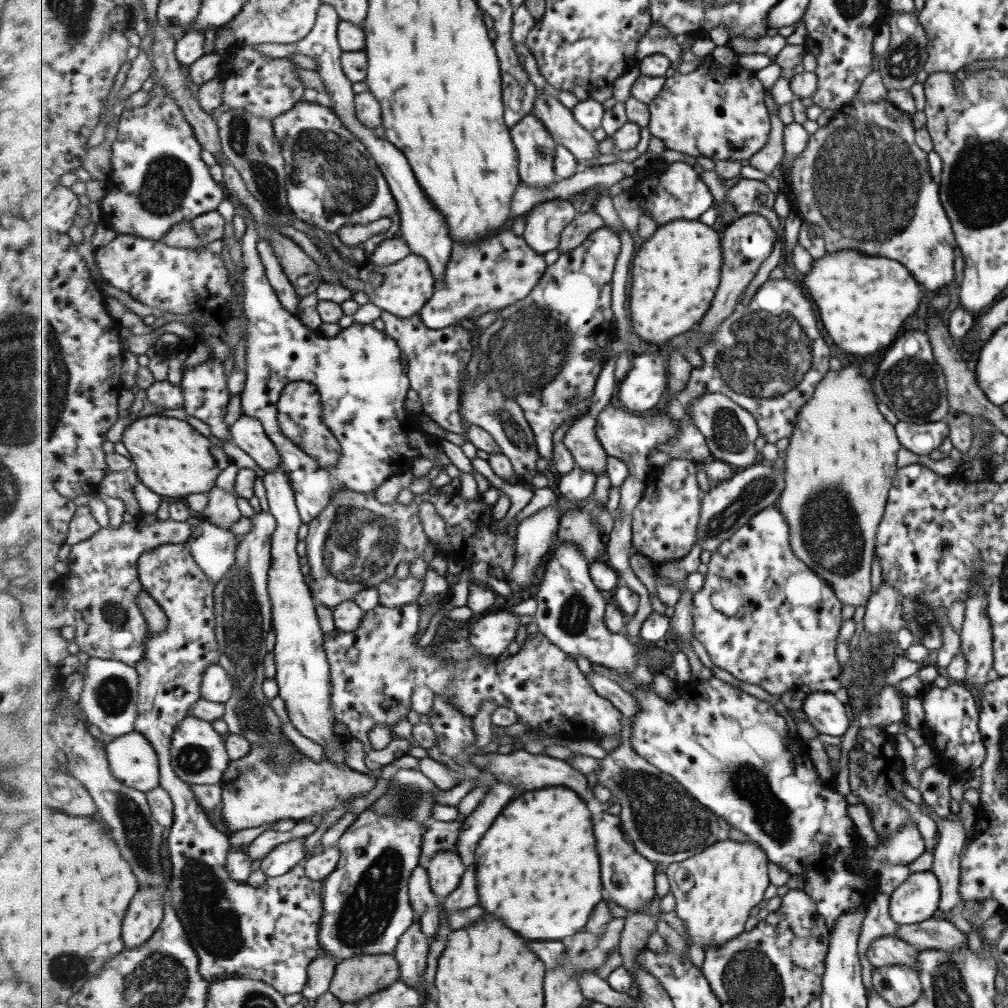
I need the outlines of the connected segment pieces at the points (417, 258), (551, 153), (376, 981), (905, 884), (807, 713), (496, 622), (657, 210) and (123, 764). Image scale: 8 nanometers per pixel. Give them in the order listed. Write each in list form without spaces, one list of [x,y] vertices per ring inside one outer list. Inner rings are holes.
[[[411,253],[397,264],[379,266],[367,264],[359,268],[359,279],[364,282],[363,291],[369,296],[369,302],[376,304],[395,316],[410,317],[419,314],[434,295],[437,280],[429,261],[423,255]]]
[[[529,114],[510,129],[519,153],[522,180],[540,190],[558,183],[555,174],[557,141],[537,116]]]
[[[394,955],[357,956],[338,963],[330,991],[341,1002],[359,1002],[395,984],[400,975],[400,964]]]
[[[930,870],[911,873],[889,895],[888,914],[897,926],[916,924],[931,918],[939,898],[939,882]]]
[[[830,692],[805,695],[800,712],[818,733],[827,736],[841,737],[851,720],[842,701]]]
[[[494,610],[473,620],[470,643],[483,654],[500,656],[515,640],[521,622],[515,613]]]
[[[675,161],[658,173],[645,165],[636,170],[634,179],[636,181],[629,194],[640,203],[642,214],[653,218],[659,226],[679,219],[697,220],[707,210],[717,205],[710,185],[701,180],[700,174],[693,170],[693,165],[683,161]]]
[[[133,731],[113,739],[106,747],[111,770],[127,786],[146,794],[160,785],[160,758],[145,735]]]

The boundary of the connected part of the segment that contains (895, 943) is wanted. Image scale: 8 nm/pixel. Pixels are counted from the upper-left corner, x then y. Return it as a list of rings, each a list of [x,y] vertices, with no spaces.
[[[877,936],[877,939],[871,942],[865,960],[873,967],[903,965],[913,967],[919,971],[919,966],[914,965],[917,950],[894,936]]]

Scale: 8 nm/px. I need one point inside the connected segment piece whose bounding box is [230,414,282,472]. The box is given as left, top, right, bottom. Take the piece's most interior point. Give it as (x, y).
(248, 433)

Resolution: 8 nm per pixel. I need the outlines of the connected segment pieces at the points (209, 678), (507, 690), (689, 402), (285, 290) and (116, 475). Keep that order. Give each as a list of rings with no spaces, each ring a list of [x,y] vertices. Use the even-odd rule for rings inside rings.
[[[212,664],[207,668],[202,682],[203,699],[226,703],[234,696],[235,690],[234,680],[221,664]]]
[[[418,602],[397,608],[381,605],[366,611],[356,631],[337,629],[325,634],[334,686],[334,715],[346,740],[357,738],[363,744],[364,762],[370,770],[387,766],[415,745],[414,741],[397,736],[393,728],[409,716],[412,695],[424,685],[435,694],[446,696],[452,704],[458,704],[462,713],[471,718],[478,714],[486,700],[492,700],[501,707],[514,710],[520,722],[528,728],[548,735],[597,742],[605,736],[621,734],[624,714],[593,688],[587,675],[577,666],[574,655],[555,646],[540,630],[528,635],[525,644],[514,655],[499,659],[497,663],[467,659],[454,672],[449,663],[444,663],[436,655],[448,640],[443,628],[429,645],[421,647],[415,642],[415,636],[419,634],[419,606]],[[353,647],[358,650],[356,662],[347,658],[347,652]],[[378,724],[388,724],[392,729],[393,740],[383,750],[372,748],[369,736]]]
[[[783,278],[769,279],[765,282],[765,284],[763,284],[763,286],[759,287],[757,294],[755,294],[748,305],[738,306],[735,309],[734,314],[731,315],[729,319],[722,322],[722,326],[718,330],[718,339],[707,343],[706,347],[702,348],[700,355],[702,356],[704,363],[700,367],[695,367],[693,369],[685,390],[675,394],[675,396],[667,396],[669,401],[663,410],[663,413],[669,413],[669,415],[671,415],[671,419],[679,421],[679,436],[677,436],[677,438],[673,438],[673,440],[669,440],[667,444],[663,444],[663,446],[659,446],[658,448],[659,451],[669,454],[672,459],[684,459],[695,462],[705,462],[713,459],[712,452],[709,451],[709,446],[707,445],[705,436],[699,431],[699,429],[697,429],[697,425],[693,423],[693,417],[691,417],[691,414],[693,414],[691,413],[691,408],[699,402],[699,398],[711,395],[711,393],[723,393],[725,396],[729,396],[735,403],[751,412],[755,416],[755,419],[759,422],[759,429],[762,430],[762,436],[767,443],[775,445],[776,442],[782,438],[790,439],[790,437],[794,435],[795,427],[798,426],[799,412],[801,408],[803,408],[807,400],[811,400],[814,388],[817,387],[818,382],[829,370],[831,350],[829,350],[829,348],[827,348],[827,344],[823,342],[823,336],[821,336],[821,332],[819,332],[819,328],[817,328],[817,318],[815,318],[813,306],[805,300],[805,295],[803,295],[797,283],[795,284],[793,280]]]
[[[261,238],[258,242],[258,251],[266,266],[266,273],[268,274],[270,283],[277,291],[283,306],[300,318],[299,303],[301,297],[297,294],[293,283],[289,280],[278,258],[274,255],[275,251],[266,238]]]
[[[135,470],[125,472],[110,472],[101,484],[100,492],[108,496],[122,499],[125,502],[125,510],[133,516],[143,512],[135,498],[135,486],[139,483],[139,476]]]

